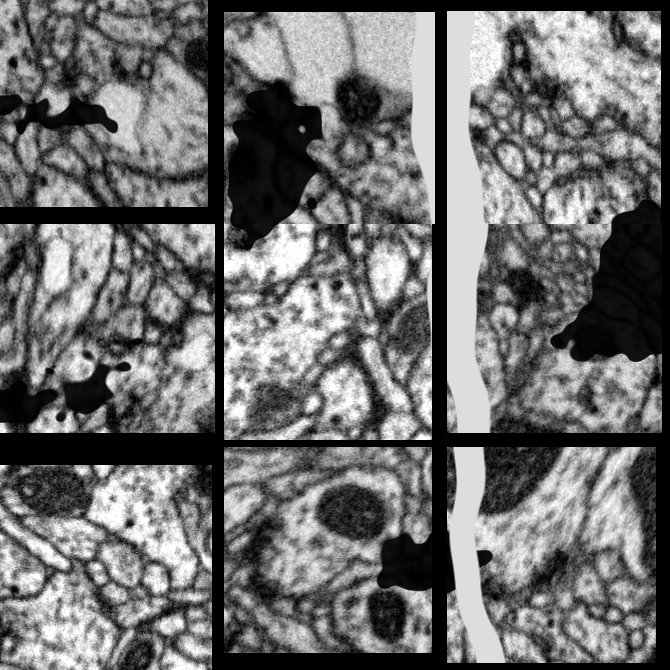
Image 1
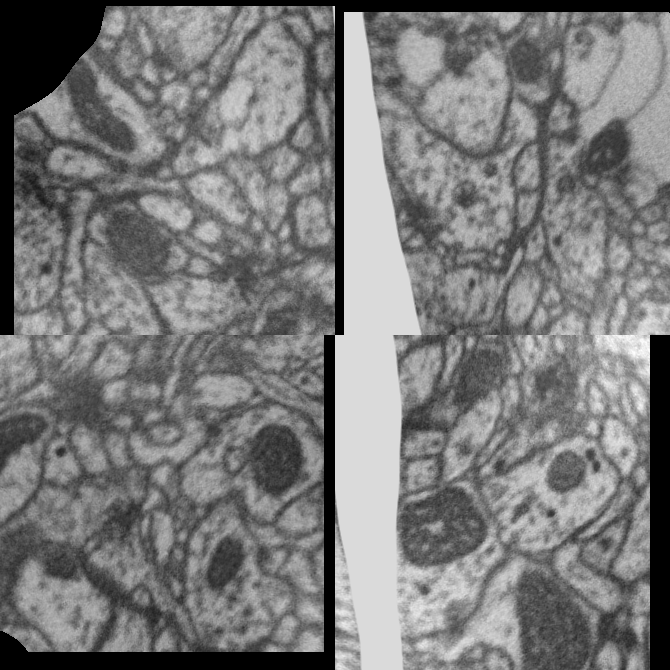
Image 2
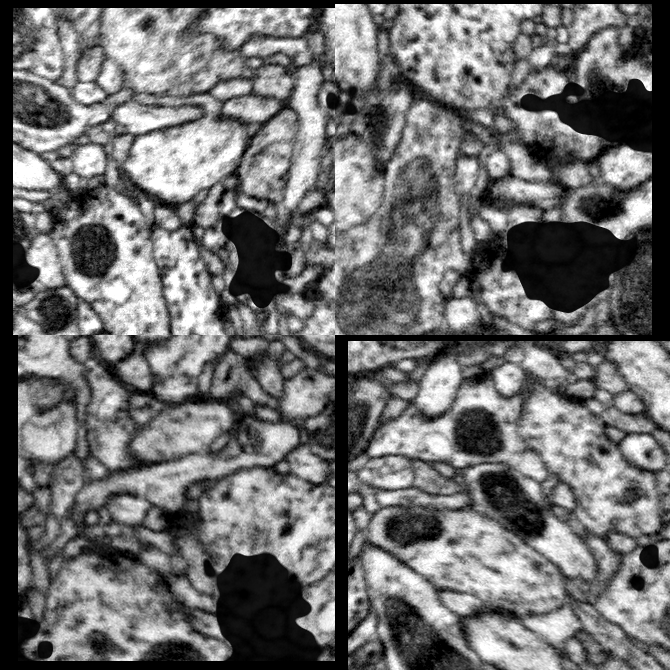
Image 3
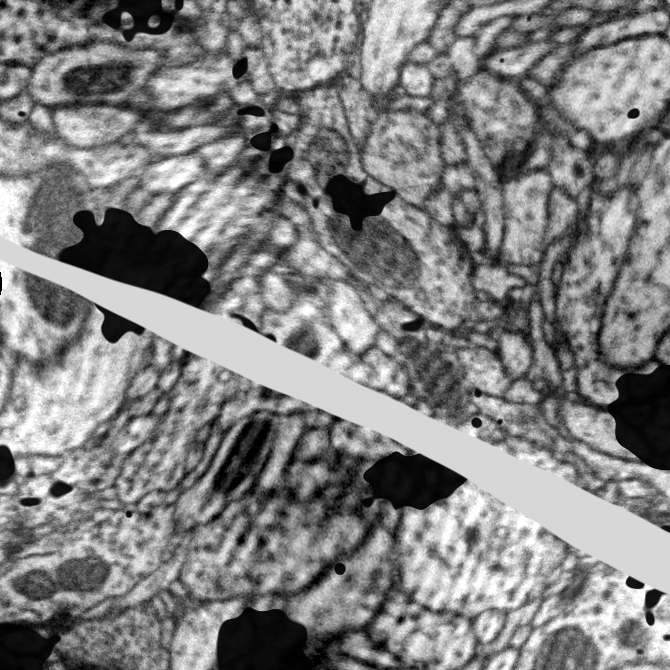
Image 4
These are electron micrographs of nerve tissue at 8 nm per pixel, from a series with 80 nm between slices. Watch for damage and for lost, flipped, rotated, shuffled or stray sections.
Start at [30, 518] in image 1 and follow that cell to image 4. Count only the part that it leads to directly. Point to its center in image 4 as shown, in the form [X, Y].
[375, 233]

